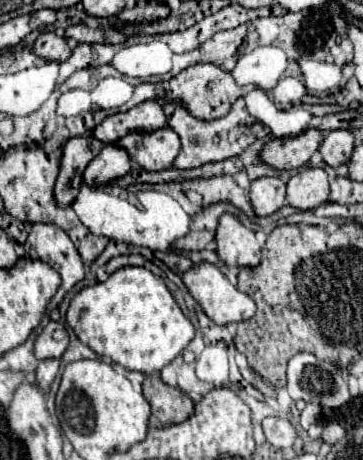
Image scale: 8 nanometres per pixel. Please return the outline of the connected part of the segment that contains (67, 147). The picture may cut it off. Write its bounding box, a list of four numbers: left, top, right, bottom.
[55,137,103,207]

